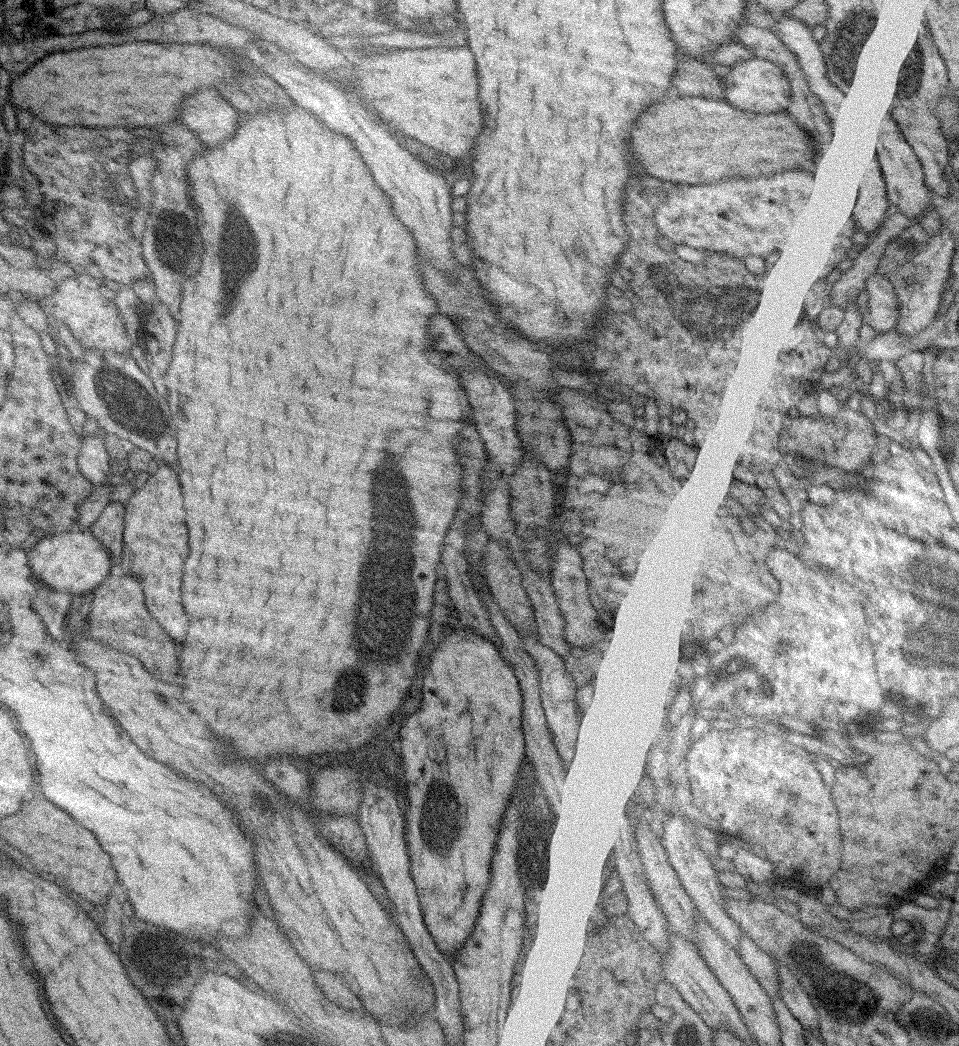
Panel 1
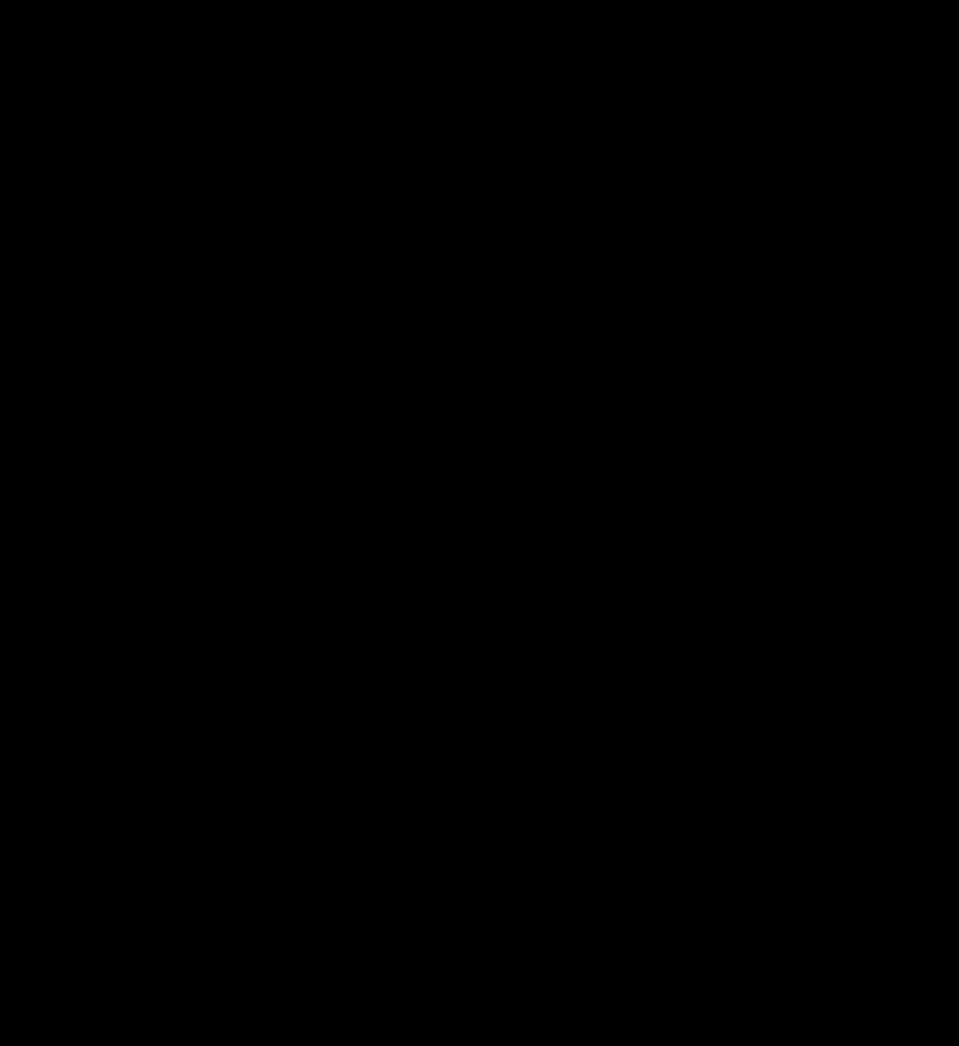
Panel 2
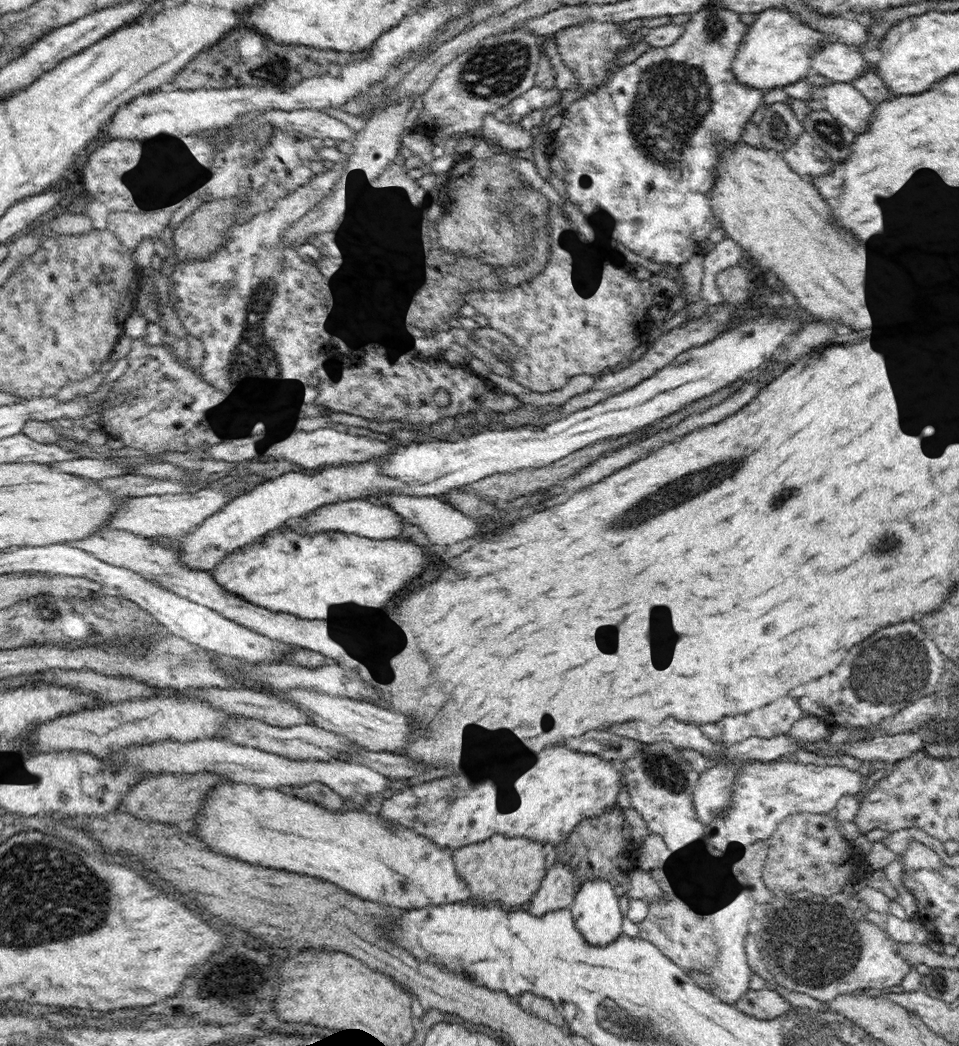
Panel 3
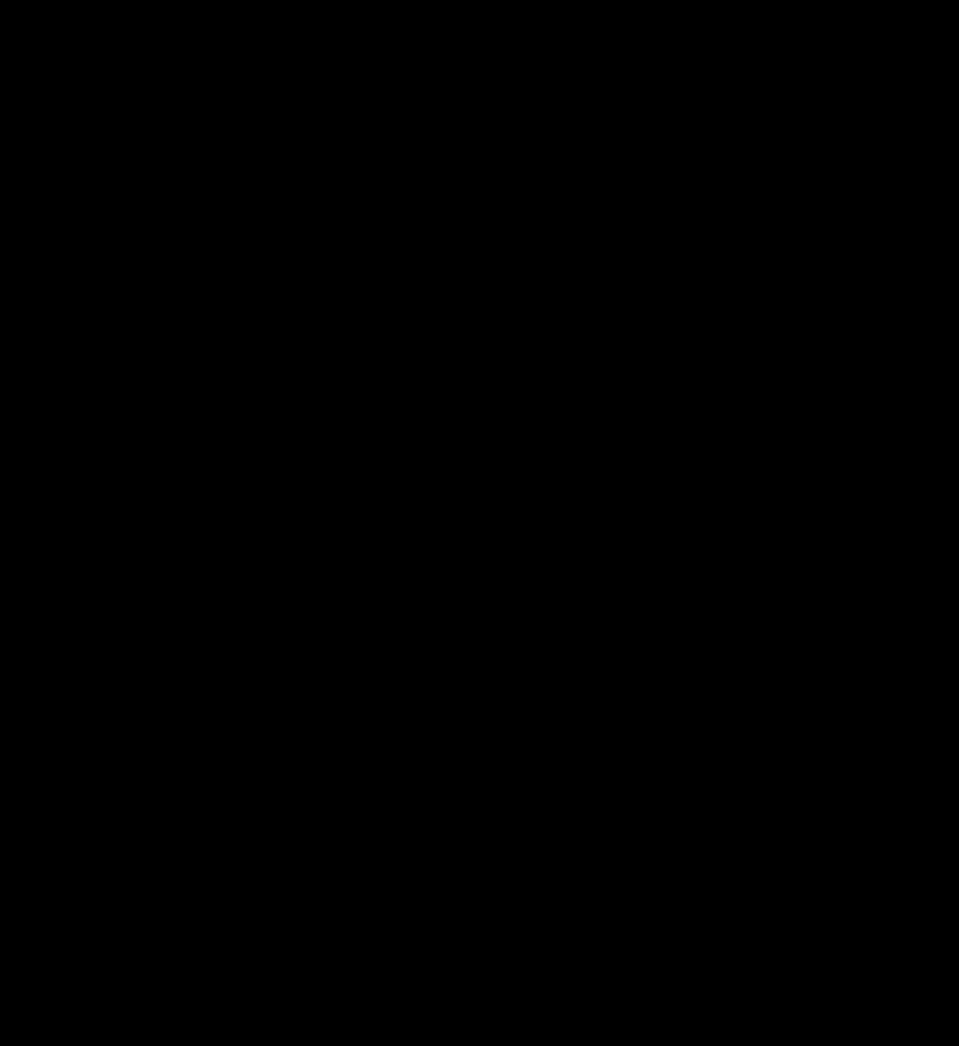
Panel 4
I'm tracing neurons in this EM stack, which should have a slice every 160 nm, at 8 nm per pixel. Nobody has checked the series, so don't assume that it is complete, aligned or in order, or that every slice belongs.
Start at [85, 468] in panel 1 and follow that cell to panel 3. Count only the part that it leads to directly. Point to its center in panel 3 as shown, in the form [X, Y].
[712, 790]

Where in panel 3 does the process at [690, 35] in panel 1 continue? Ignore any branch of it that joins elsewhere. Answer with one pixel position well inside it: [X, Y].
[928, 47]

